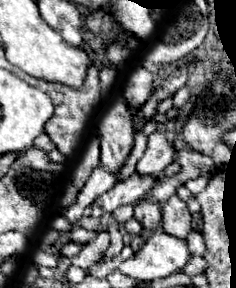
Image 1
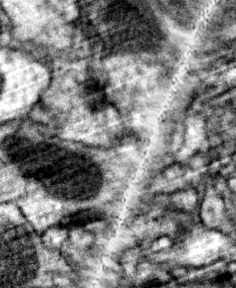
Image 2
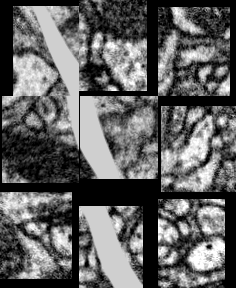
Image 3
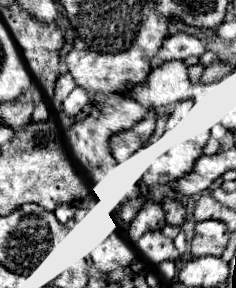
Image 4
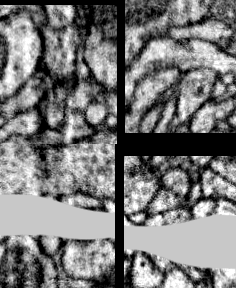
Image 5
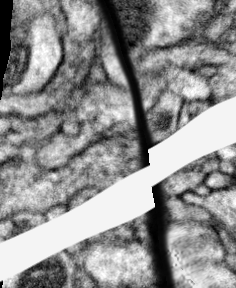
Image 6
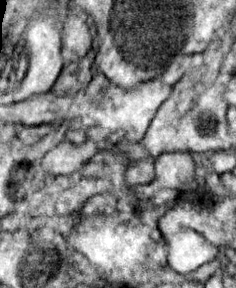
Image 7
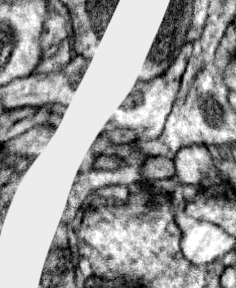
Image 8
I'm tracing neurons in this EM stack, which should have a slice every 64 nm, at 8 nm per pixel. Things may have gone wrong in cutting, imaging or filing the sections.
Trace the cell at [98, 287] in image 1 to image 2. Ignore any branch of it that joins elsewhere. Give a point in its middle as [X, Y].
[140, 280]

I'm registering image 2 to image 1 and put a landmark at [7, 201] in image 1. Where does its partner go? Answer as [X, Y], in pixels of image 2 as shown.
[1, 171]

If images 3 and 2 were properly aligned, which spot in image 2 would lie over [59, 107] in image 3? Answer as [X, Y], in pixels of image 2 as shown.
[64, 117]

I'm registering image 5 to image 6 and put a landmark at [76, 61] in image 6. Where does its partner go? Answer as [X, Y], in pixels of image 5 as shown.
[57, 56]

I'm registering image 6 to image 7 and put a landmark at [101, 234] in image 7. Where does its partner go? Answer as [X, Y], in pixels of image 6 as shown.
[109, 252]

